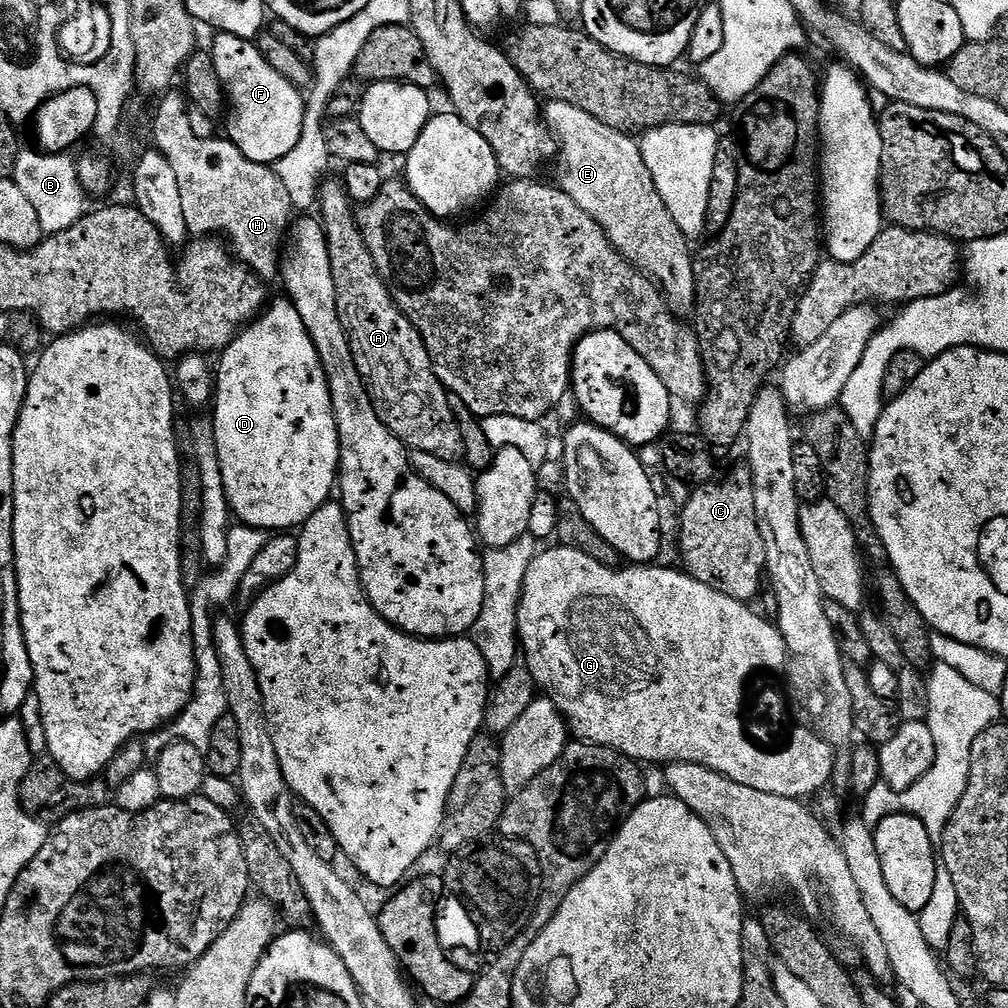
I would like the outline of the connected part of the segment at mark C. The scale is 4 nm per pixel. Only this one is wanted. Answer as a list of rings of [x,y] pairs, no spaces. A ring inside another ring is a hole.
[[[736,468],[724,481],[702,484],[680,512],[683,571],[735,600],[752,602],[766,572],[766,546],[754,508],[752,469]],[[721,483],[721,484],[720,484]]]

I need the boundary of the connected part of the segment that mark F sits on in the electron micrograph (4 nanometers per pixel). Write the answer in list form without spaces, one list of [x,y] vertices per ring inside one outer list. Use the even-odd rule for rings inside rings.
[[[225,32],[215,38],[217,40],[210,45],[212,61],[230,105],[226,112],[227,139],[250,162],[273,166],[298,145],[302,135],[305,93],[286,82],[286,78],[266,62],[253,41]]]

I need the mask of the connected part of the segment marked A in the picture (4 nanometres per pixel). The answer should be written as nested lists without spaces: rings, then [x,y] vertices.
[[[325,179],[319,186],[319,204],[318,219],[324,227],[330,250],[338,314],[342,318],[358,374],[362,374],[378,418],[412,452],[426,450],[426,454],[446,458],[446,462],[463,461],[462,430],[454,418],[454,410],[450,410],[450,393],[434,374],[432,359],[419,330],[396,305],[396,299],[376,270],[349,189],[344,189],[336,180]]]

